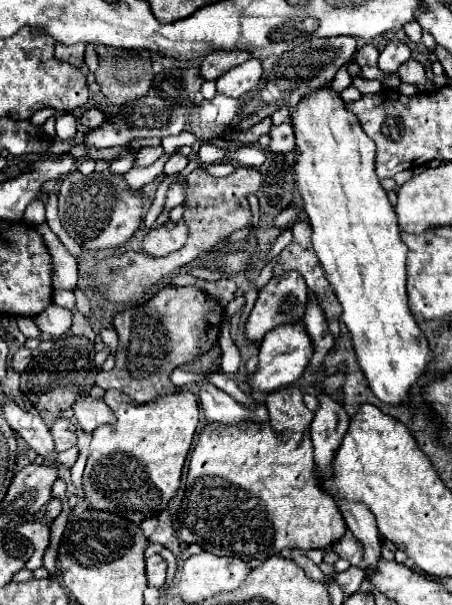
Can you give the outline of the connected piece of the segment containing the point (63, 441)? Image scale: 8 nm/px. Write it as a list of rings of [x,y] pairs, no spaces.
[[[64,418],[56,420],[52,424],[50,432],[52,432],[54,444],[56,444],[56,452],[64,452],[76,444],[76,434],[68,428],[68,420],[64,420]]]

